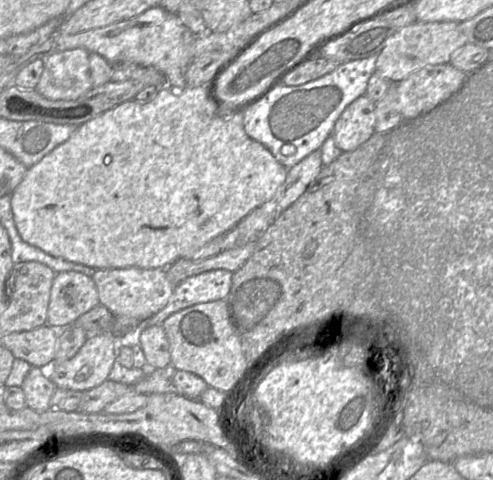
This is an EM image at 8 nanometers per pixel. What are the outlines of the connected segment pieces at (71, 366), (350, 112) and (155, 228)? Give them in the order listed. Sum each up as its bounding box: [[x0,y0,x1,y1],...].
[[48,333,119,391],[332,94,376,152],[11,79,288,269]]

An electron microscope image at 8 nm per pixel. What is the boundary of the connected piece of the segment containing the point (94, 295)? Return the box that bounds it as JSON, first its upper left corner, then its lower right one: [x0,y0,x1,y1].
[47,271,99,328]

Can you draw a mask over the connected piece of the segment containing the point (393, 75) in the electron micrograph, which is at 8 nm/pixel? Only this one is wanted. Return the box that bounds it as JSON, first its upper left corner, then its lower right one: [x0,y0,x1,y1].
[376,22,468,83]

